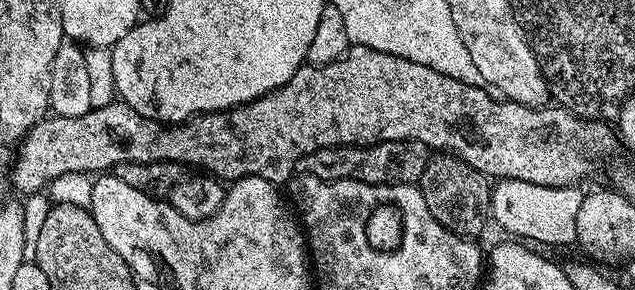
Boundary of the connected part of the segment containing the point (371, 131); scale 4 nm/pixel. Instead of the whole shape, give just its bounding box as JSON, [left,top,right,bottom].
[16,45,616,193]

